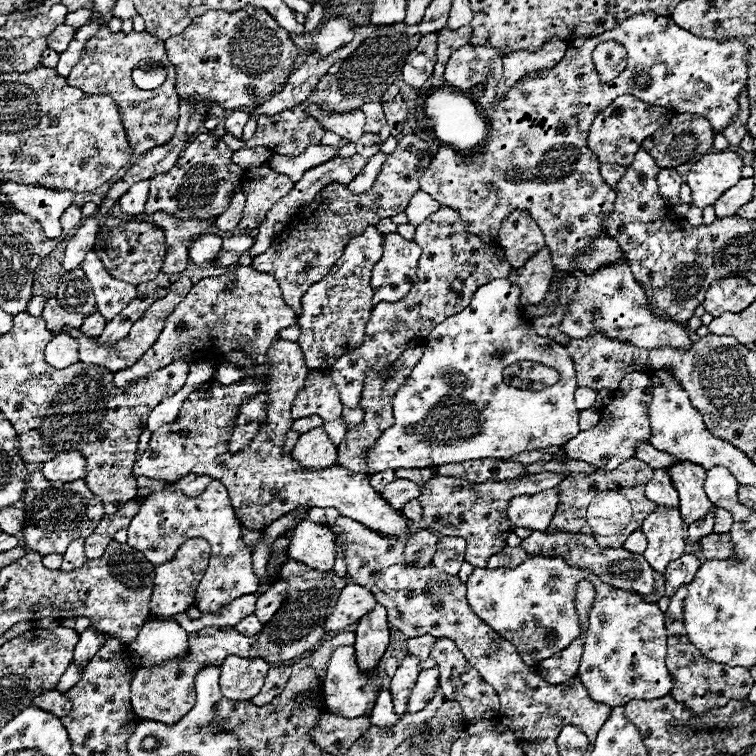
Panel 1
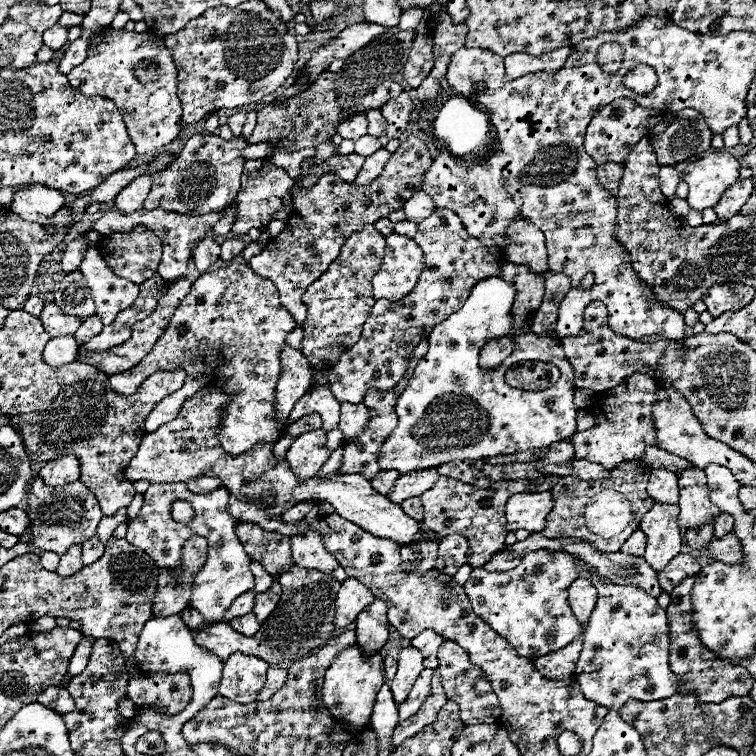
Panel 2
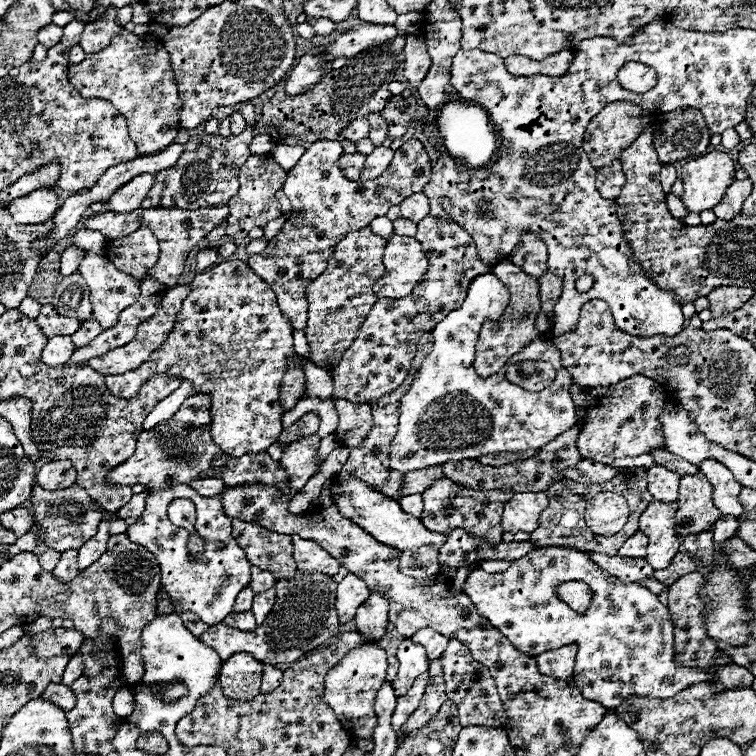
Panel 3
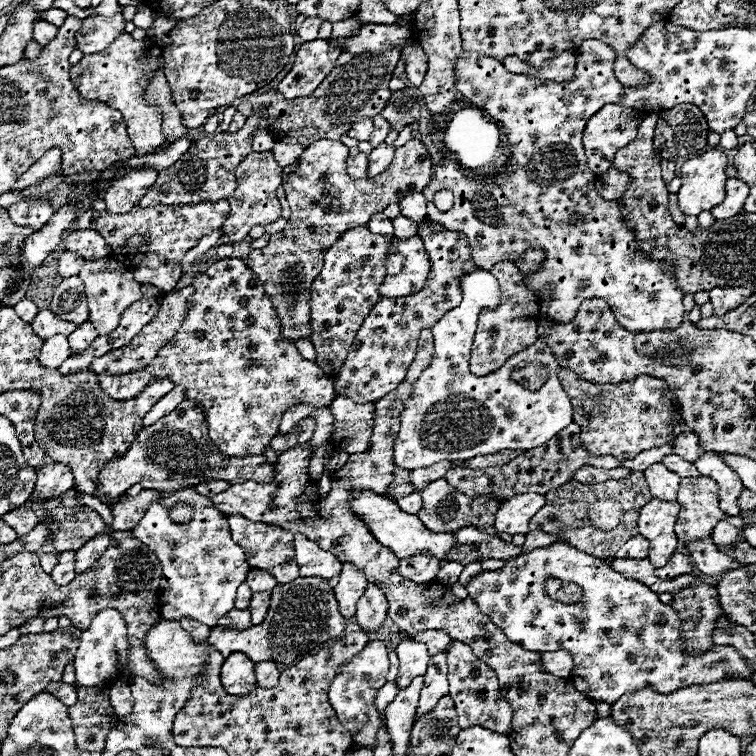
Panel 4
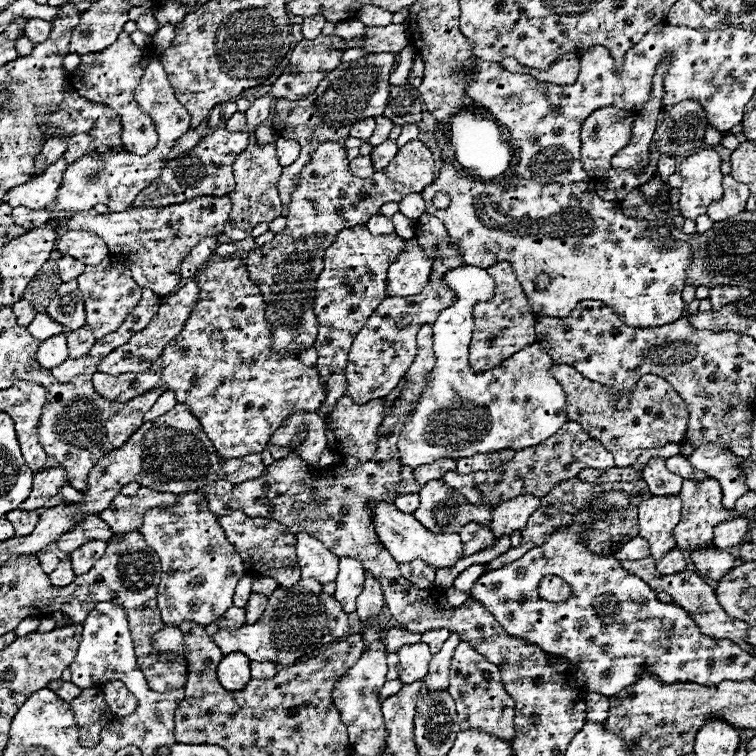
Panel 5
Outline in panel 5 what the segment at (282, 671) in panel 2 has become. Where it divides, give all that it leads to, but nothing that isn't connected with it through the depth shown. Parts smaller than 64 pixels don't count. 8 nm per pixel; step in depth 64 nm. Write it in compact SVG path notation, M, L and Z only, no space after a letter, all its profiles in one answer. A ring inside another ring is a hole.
M252 662L250 668L252 668L252 678L258 678L258 680L270 680L278 674L274 662Z

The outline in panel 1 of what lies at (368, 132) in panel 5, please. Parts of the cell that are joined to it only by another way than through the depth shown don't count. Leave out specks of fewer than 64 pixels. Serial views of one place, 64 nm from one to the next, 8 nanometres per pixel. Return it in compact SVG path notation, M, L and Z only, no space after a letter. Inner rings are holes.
M310 104L306 110L306 116L312 116L320 122L320 126L328 132L338 134L340 138L348 138L356 142L364 134L364 112L362 110L350 110L350 112L322 112L318 104Z

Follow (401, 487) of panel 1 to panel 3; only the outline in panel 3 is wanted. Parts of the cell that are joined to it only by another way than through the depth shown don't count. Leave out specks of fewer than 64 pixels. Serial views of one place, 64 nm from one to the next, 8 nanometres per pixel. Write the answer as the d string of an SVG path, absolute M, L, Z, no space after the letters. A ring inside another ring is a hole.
M434 466L434 468L424 468L422 472L406 472L404 480L402 480L402 488L400 488L400 496L410 496L410 494L420 494L426 488L430 488L430 484L434 484L438 478L442 478L442 466Z

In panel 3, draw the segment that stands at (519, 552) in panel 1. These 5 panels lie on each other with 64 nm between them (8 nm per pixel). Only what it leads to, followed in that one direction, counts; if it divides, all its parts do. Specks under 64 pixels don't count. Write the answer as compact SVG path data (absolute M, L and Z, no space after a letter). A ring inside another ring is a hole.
M484 560L484 562L480 564L480 568L482 568L484 572L504 572L506 568L510 568L512 562L514 562L514 560Z

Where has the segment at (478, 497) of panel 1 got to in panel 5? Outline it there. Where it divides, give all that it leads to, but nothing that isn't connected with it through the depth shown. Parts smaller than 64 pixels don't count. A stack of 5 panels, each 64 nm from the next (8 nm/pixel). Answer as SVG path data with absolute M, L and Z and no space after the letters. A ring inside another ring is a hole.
M432 480L426 486L422 486L420 500L422 500L420 508L418 508L418 512L414 512L416 520L420 524L424 524L430 532L438 532L438 534L442 534L442 532L458 532L458 528L466 526L468 522L488 526L490 520L492 520L492 512L494 512L494 506L470 504L458 490L450 488L444 480Z

